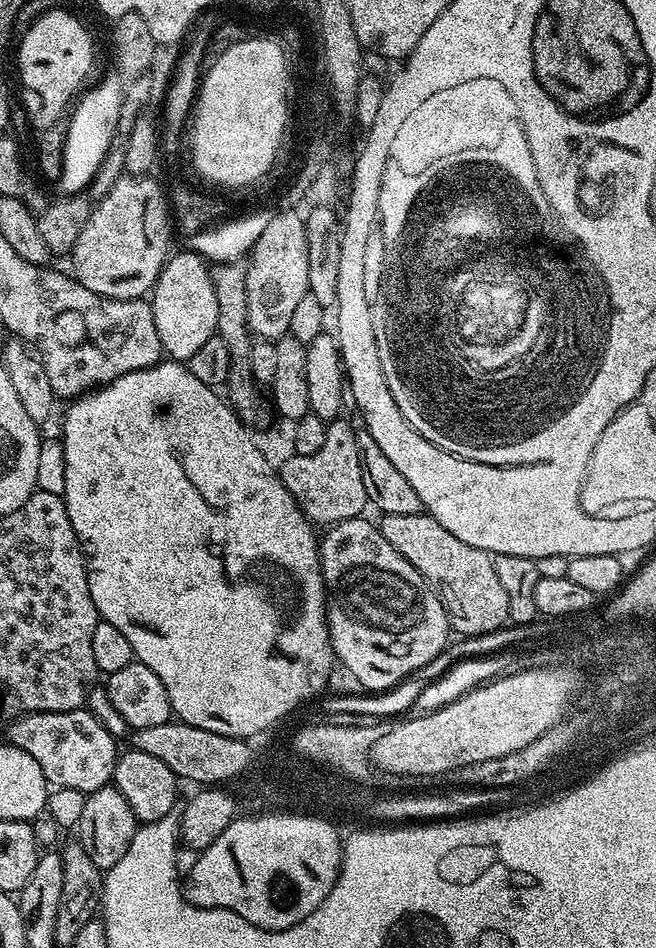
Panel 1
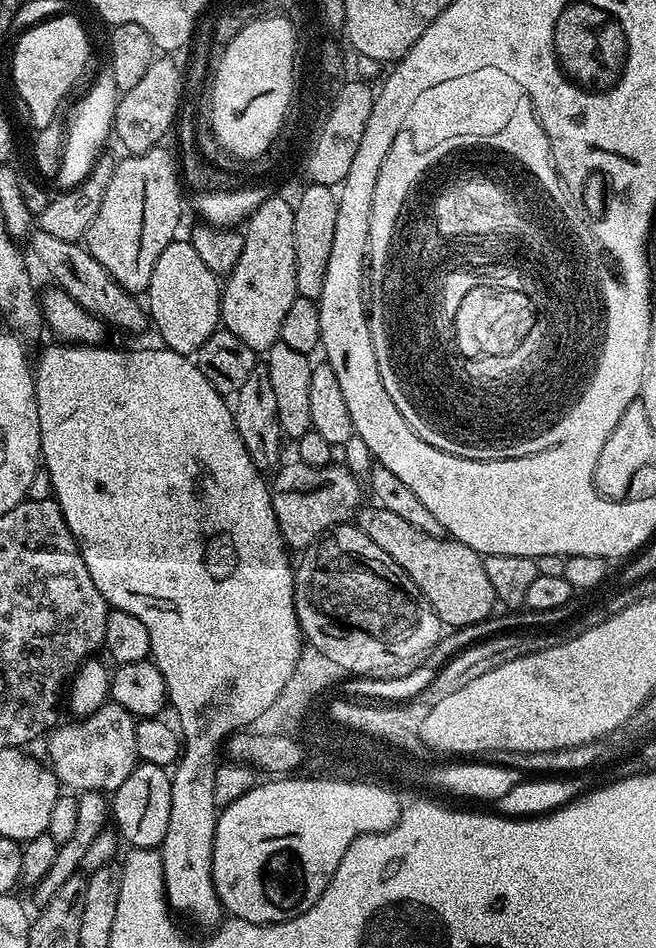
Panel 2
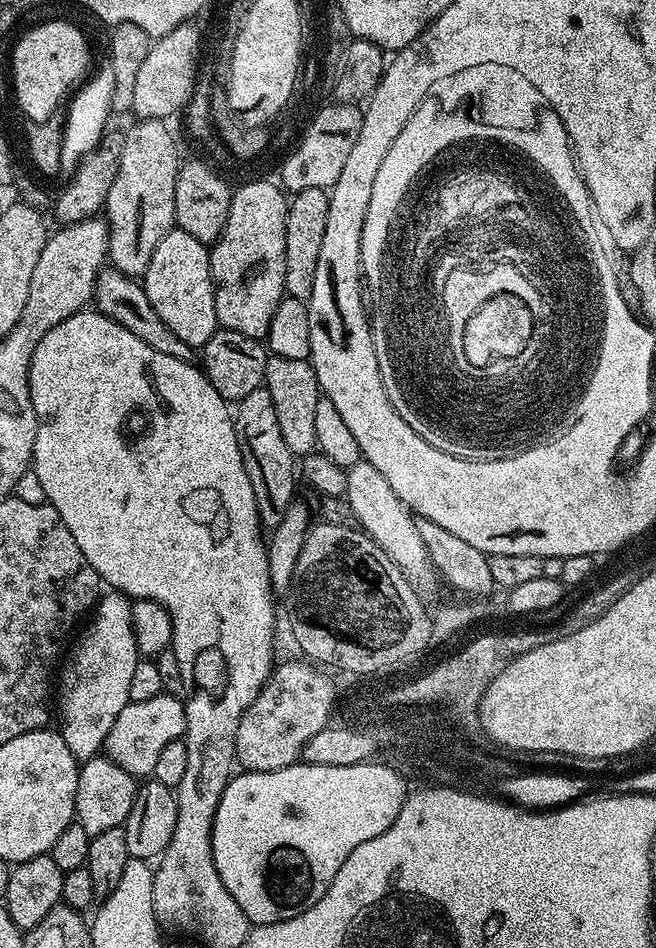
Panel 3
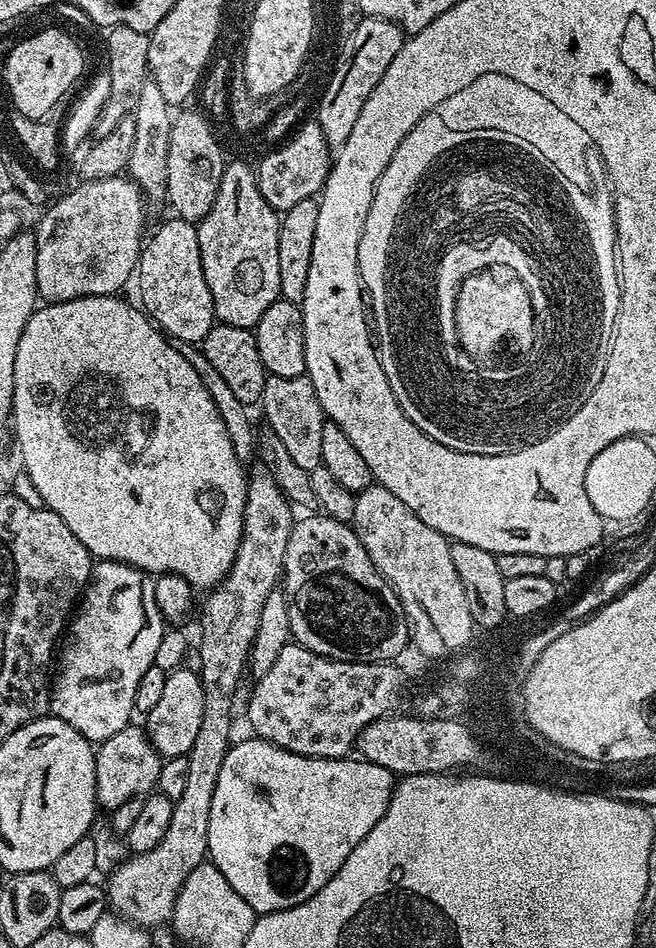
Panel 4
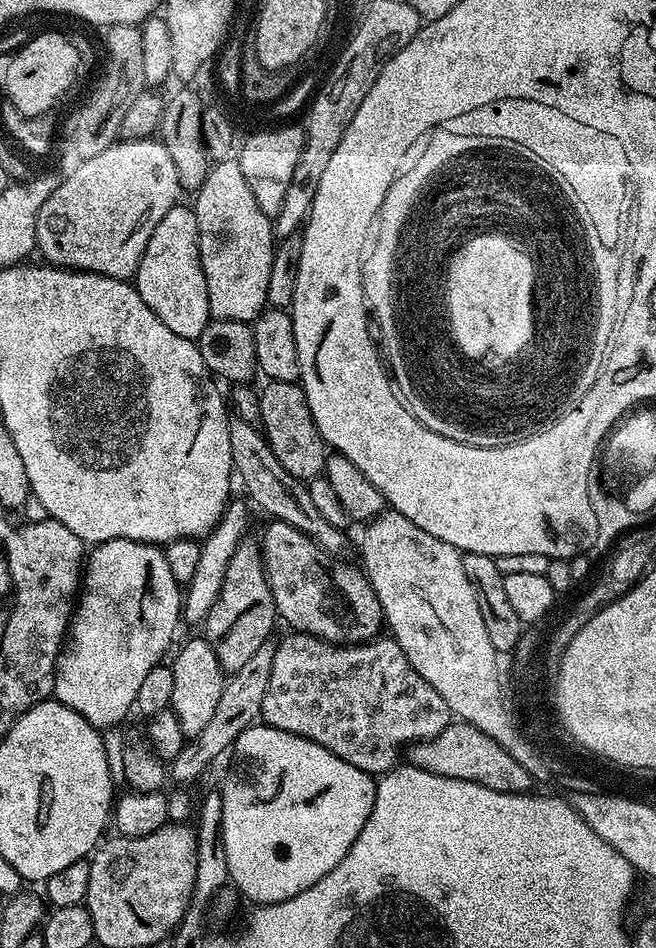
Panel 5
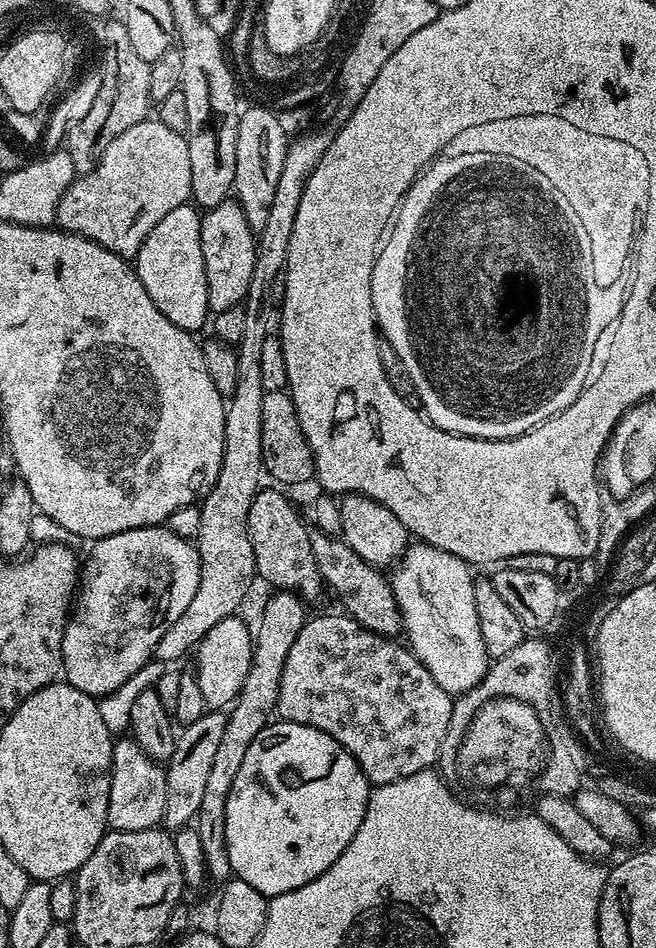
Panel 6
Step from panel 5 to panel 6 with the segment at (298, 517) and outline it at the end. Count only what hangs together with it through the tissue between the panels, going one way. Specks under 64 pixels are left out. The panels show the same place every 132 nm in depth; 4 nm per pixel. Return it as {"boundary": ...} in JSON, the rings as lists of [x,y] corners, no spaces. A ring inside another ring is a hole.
{"boundary":[[[312,530],[308,532],[308,541],[321,581],[326,585],[327,591],[329,588],[340,599],[340,604],[344,607],[341,609],[364,628],[380,636],[397,637],[402,630],[402,619],[389,577],[370,562],[358,558],[358,554],[354,554],[354,550],[350,550],[350,546],[342,538]]]}

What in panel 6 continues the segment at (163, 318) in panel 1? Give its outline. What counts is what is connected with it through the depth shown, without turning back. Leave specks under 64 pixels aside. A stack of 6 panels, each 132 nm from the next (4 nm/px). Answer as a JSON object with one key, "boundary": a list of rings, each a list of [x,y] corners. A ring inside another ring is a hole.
{"boundary":[[[191,203],[174,206],[174,210],[170,210],[170,214],[166,214],[166,218],[162,218],[162,222],[158,222],[158,226],[150,230],[150,234],[146,234],[146,242],[142,242],[134,257],[136,273],[142,286],[146,286],[146,294],[150,294],[150,302],[154,302],[154,306],[158,306],[158,310],[162,310],[162,314],[166,314],[166,318],[174,322],[174,326],[193,334],[199,333],[199,328],[204,323],[207,325],[210,320],[206,298],[206,270],[202,262],[200,217],[201,213]]]}

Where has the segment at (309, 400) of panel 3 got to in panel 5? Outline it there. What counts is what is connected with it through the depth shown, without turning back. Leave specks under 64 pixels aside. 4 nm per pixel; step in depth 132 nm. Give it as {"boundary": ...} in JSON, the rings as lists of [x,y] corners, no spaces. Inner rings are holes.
{"boundary":[[[268,380],[260,393],[260,423],[270,450],[274,450],[274,458],[282,462],[282,467],[294,478],[303,480],[319,480],[324,475],[324,467],[330,455],[322,434],[310,414],[310,406],[306,402],[306,394],[297,382],[278,382]]]}

